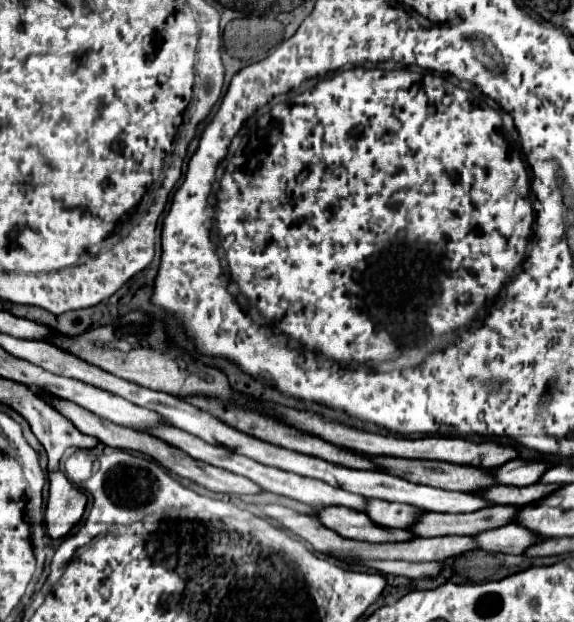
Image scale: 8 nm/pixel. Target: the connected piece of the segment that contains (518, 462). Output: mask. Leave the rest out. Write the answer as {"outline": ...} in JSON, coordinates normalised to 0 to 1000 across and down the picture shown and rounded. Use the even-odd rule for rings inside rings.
{"outline":[[[894,738],[887,744],[876,744],[873,751],[859,754],[859,773],[866,780],[890,780],[890,783],[915,783],[936,777],[943,767],[943,757],[949,757],[956,748],[939,744],[939,741],[911,741],[911,738]]]}

